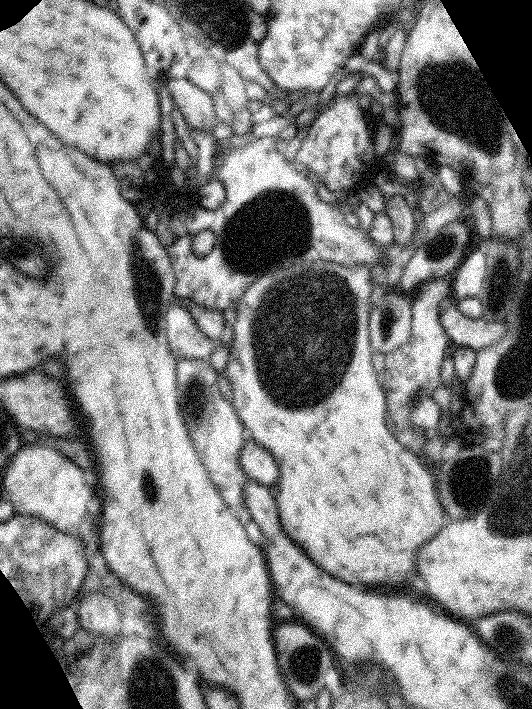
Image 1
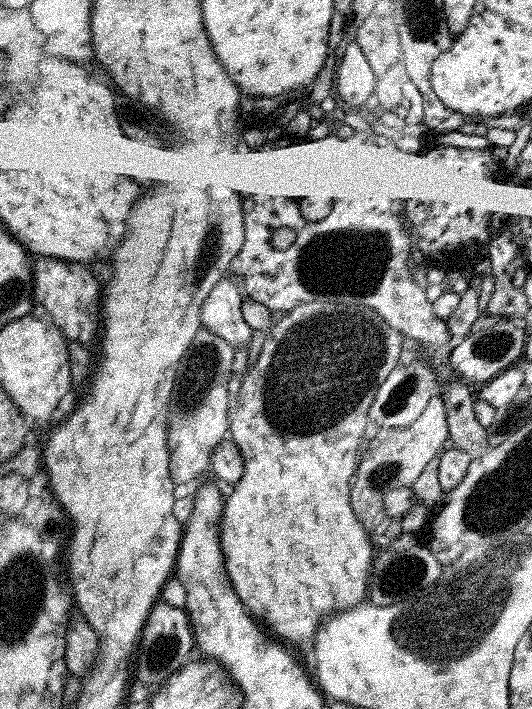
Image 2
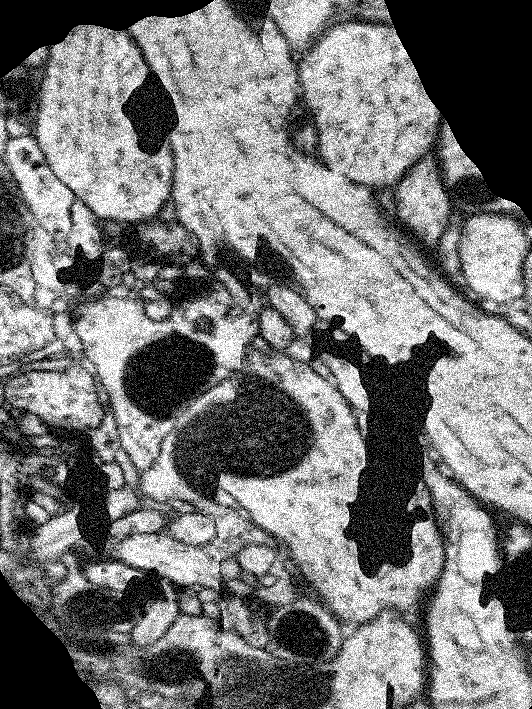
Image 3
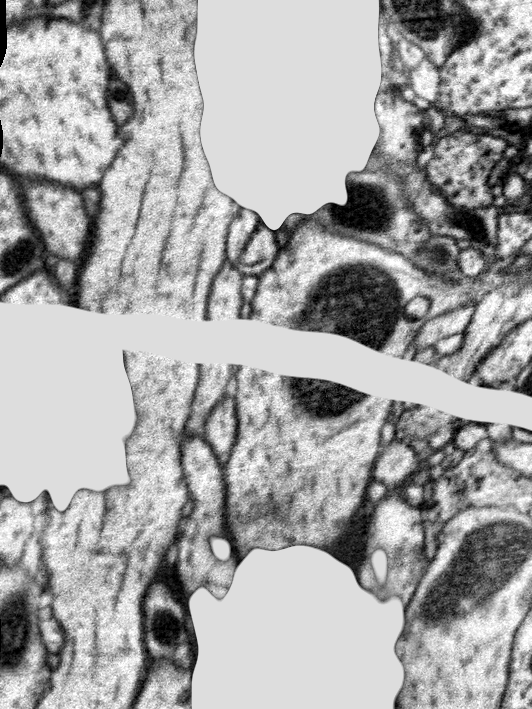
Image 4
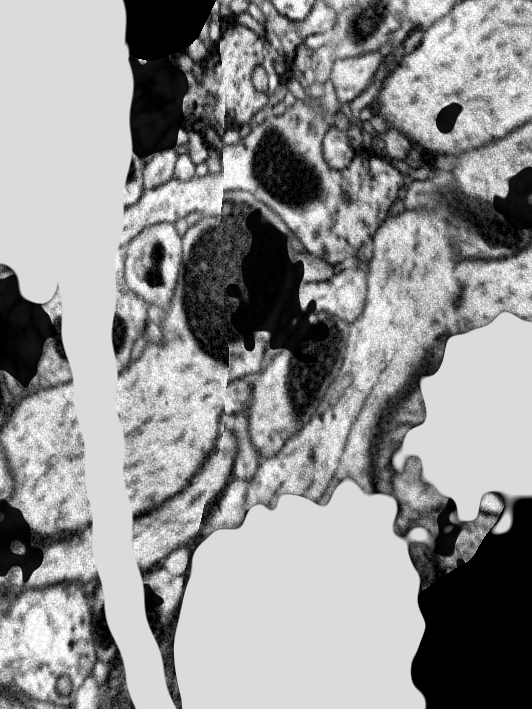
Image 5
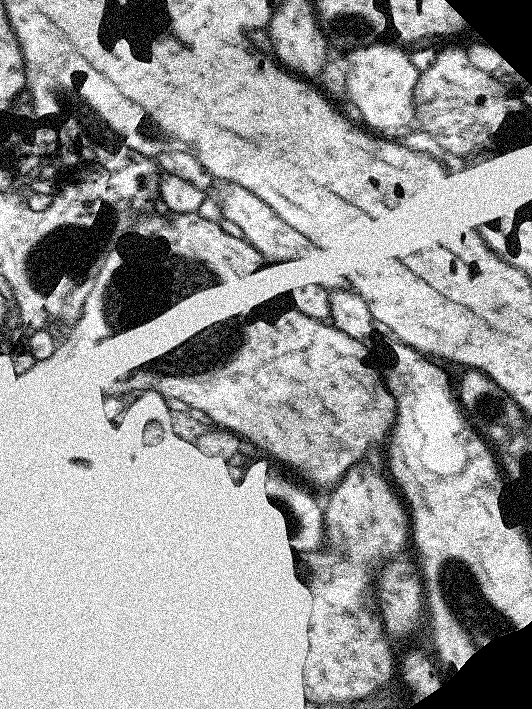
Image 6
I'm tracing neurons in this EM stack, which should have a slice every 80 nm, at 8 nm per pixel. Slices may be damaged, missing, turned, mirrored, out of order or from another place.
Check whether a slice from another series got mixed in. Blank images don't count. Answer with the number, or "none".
none

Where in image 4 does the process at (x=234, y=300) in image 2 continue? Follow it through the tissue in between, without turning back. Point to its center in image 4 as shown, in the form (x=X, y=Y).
(x=245, y=224)

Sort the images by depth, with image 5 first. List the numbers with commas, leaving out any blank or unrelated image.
5, 2, 1, 3, 6, 4

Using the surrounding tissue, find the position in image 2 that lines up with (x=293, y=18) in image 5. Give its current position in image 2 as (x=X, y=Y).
(x=446, y=99)

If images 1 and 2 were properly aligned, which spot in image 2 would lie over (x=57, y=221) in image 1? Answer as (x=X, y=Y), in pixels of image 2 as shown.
(x=172, y=111)

